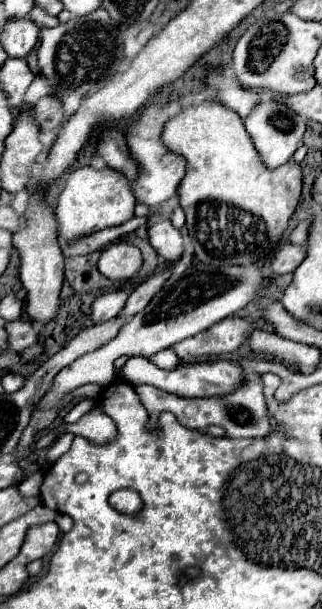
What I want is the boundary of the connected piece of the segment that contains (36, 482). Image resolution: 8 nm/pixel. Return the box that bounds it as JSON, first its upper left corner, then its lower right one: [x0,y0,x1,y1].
[18,473,42,495]

